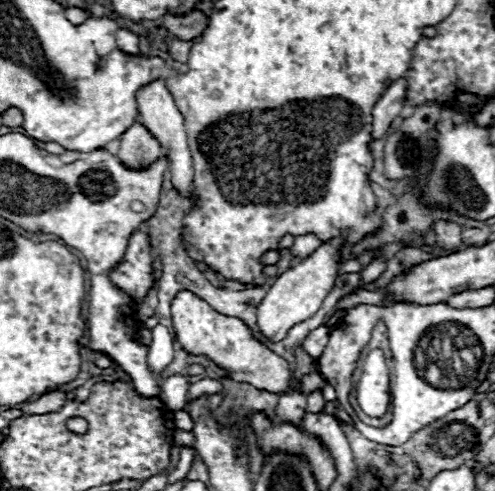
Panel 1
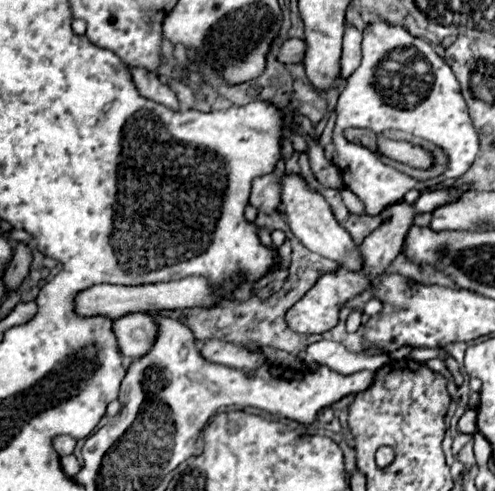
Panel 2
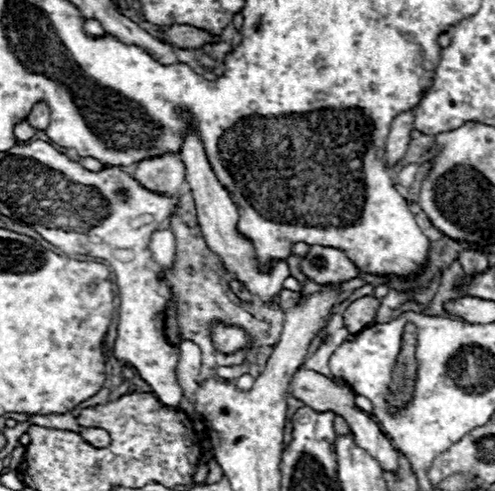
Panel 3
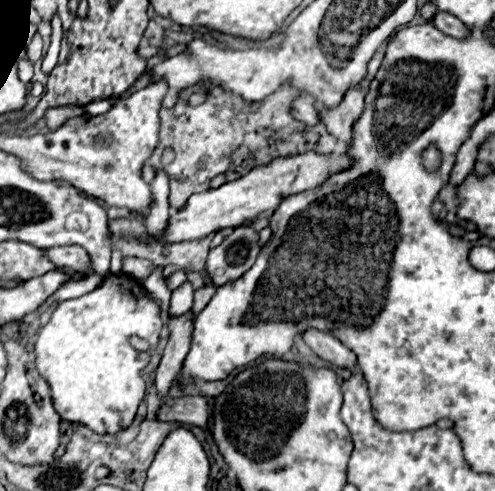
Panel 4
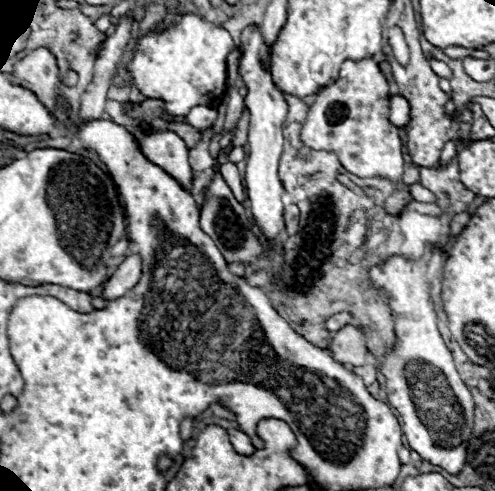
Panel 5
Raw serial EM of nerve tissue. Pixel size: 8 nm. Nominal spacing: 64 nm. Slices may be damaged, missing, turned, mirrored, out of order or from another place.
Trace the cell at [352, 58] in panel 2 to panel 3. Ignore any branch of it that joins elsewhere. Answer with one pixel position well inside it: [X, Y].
[474, 311]

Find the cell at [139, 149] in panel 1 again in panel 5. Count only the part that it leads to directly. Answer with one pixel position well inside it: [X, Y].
[348, 344]

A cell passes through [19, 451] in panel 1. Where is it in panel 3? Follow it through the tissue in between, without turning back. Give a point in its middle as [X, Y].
[150, 443]

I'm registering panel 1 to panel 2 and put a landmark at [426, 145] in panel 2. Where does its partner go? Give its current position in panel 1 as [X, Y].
[386, 396]

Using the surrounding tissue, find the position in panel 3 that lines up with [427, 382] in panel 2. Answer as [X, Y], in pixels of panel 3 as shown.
[183, 461]

